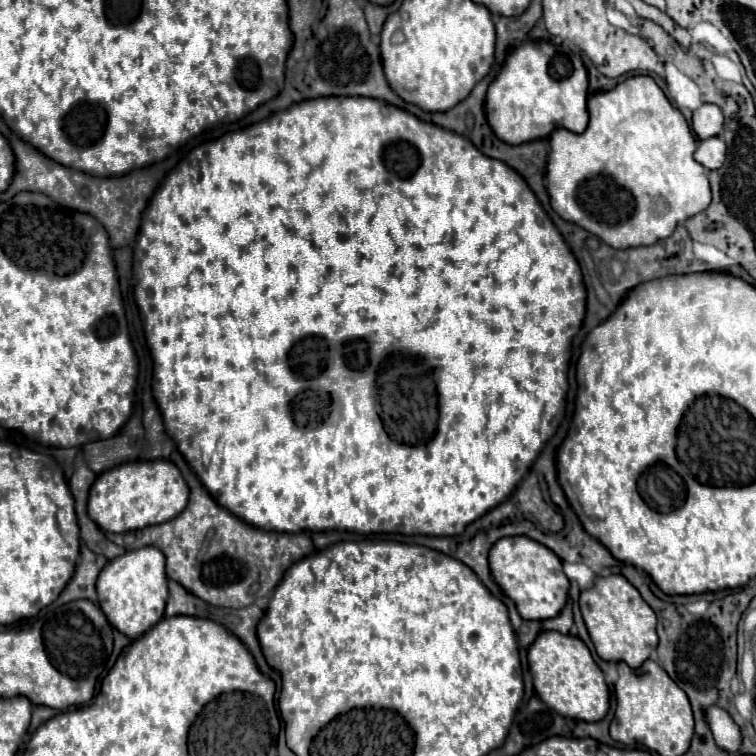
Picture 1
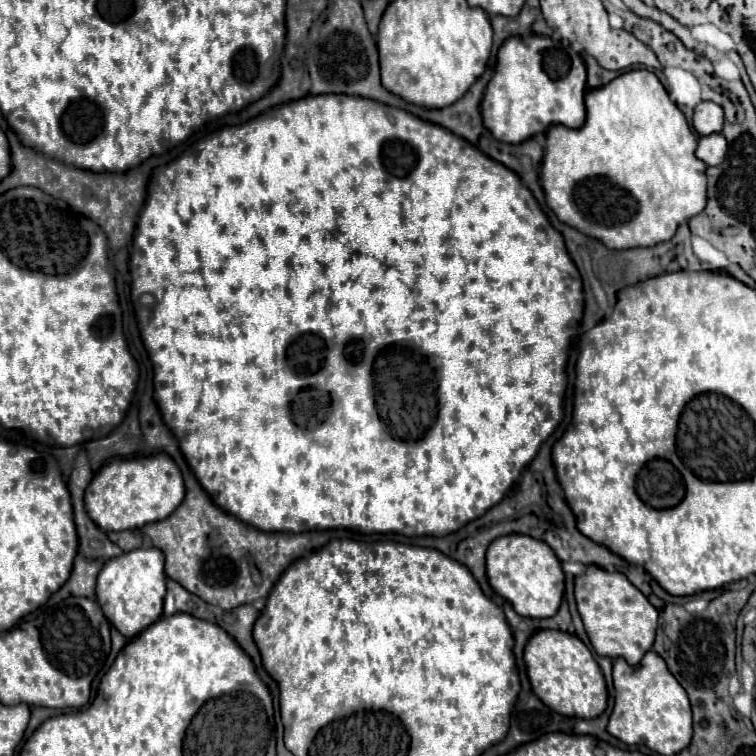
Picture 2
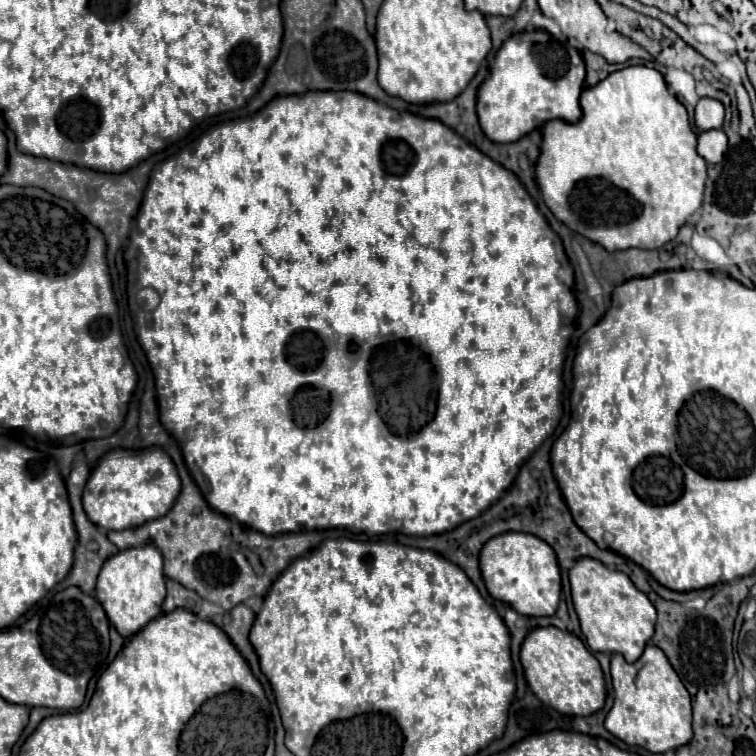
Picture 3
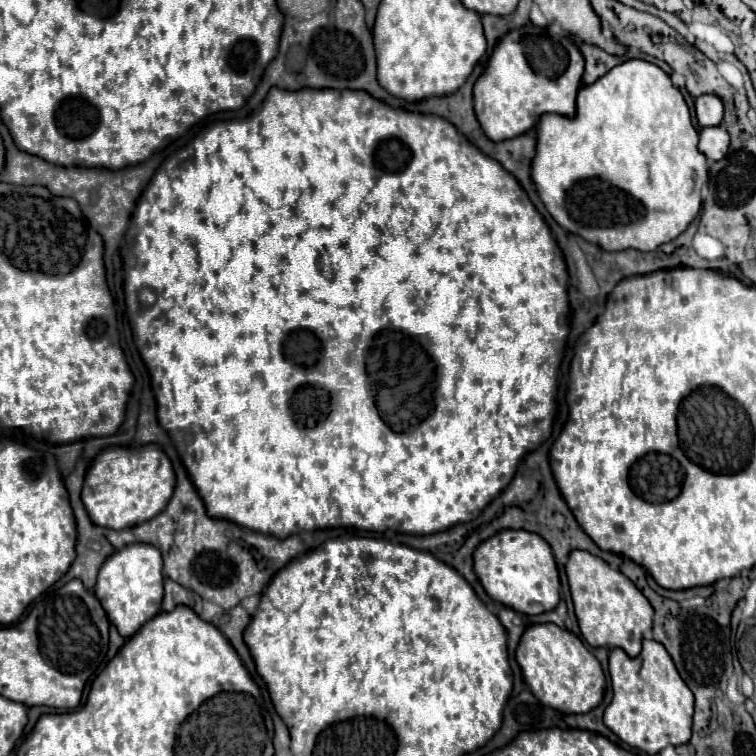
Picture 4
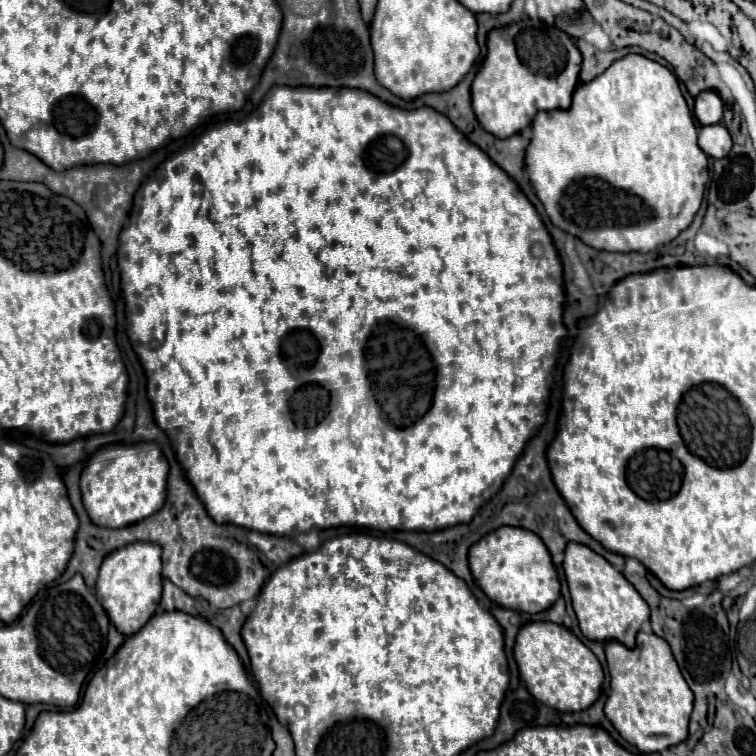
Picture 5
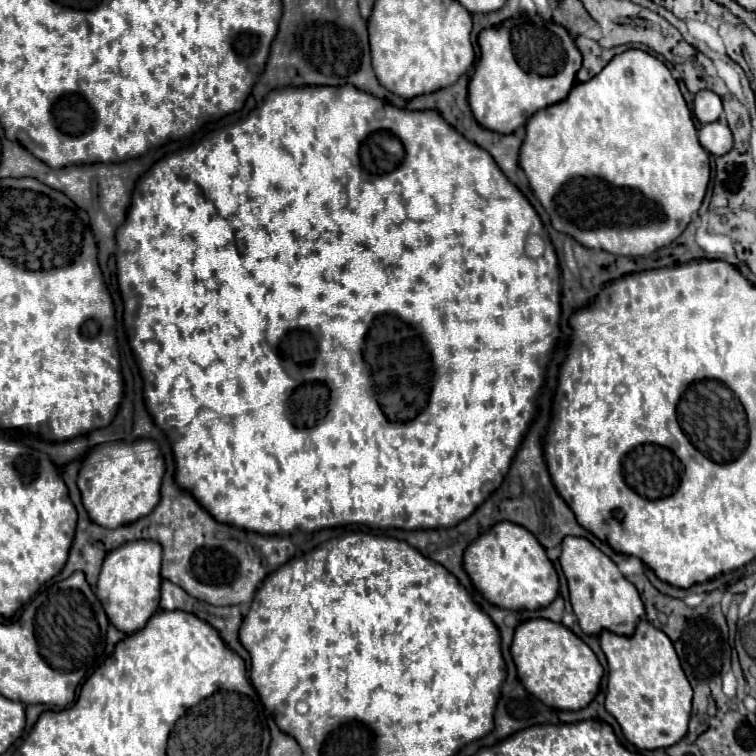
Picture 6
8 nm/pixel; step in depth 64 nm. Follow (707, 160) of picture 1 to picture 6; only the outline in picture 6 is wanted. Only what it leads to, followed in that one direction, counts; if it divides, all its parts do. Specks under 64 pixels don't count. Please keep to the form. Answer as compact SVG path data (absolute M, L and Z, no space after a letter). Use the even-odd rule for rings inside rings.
M724 120L704 124L700 128L700 146L712 156L722 156L724 152L730 152L732 132L730 132L728 124Z

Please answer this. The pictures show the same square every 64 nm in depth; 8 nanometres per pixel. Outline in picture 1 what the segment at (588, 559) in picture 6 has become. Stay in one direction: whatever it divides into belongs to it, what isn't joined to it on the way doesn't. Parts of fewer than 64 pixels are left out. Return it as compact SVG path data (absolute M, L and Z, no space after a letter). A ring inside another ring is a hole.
M612 574L606 578L596 578L594 588L580 594L580 610L596 654L606 662L622 660L632 670L638 670L658 644L656 614L624 576Z

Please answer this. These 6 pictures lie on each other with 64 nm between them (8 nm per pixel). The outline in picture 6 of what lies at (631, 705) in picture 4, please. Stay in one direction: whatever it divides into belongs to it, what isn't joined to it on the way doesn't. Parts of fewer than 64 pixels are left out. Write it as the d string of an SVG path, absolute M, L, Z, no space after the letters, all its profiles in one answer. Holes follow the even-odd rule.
M642 620L632 638L602 632L600 646L608 658L606 710L620 724L624 738L638 750L668 748L680 742L688 732L692 688L680 668L670 638Z

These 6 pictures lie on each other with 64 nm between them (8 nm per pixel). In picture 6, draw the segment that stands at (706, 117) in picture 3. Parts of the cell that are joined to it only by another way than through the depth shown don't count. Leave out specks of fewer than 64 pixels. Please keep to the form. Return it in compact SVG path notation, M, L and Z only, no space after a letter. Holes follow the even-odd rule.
M700 90L694 96L694 114L700 124L716 122L722 118L722 100L712 90Z

